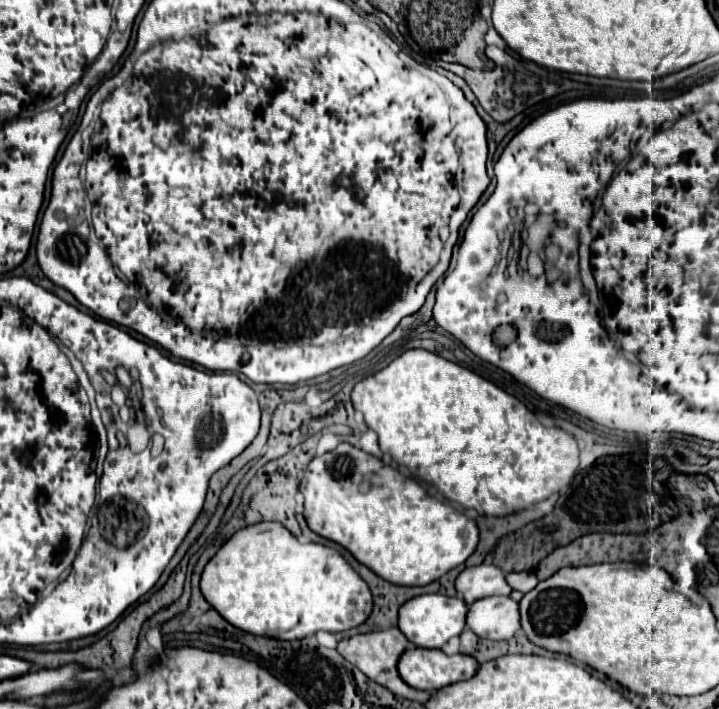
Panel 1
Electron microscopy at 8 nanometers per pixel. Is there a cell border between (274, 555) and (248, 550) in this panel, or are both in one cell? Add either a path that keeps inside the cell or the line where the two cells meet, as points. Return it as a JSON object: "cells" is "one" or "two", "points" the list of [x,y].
{"cells":"one","points":[[261,549]]}

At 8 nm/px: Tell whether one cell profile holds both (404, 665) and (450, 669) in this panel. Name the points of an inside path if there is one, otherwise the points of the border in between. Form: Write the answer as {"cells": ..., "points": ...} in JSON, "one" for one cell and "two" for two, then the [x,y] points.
{"cells":"one","points":[[433,656]]}

